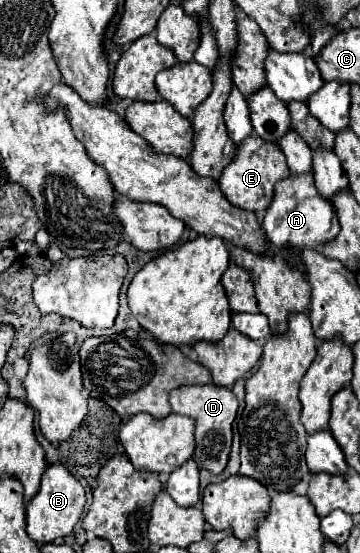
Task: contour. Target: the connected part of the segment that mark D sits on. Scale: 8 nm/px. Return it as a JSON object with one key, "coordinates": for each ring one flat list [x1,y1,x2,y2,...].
{"coordinates":[[199,385,199,387,179,387,171,391,171,409,173,413,187,415,195,419,195,453,193,457,199,459,199,465,213,475,219,475,229,461,231,451,231,425,237,415,237,397,227,387,217,385]]}

